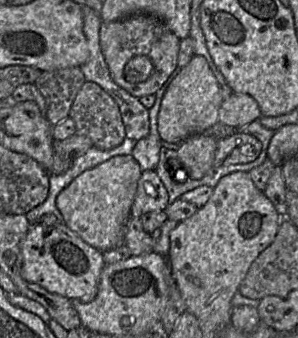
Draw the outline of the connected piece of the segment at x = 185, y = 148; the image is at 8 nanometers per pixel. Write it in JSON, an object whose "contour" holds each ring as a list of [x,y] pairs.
{"contour":[[[203,132],[187,138],[182,143],[176,143],[176,144],[181,144],[179,150],[177,150],[177,157],[181,159],[182,162],[184,163],[184,166],[188,173],[187,175],[190,178],[201,179],[214,168],[214,159],[215,159],[215,153],[217,150],[218,140],[219,138],[216,138],[215,136],[212,136]]]}

